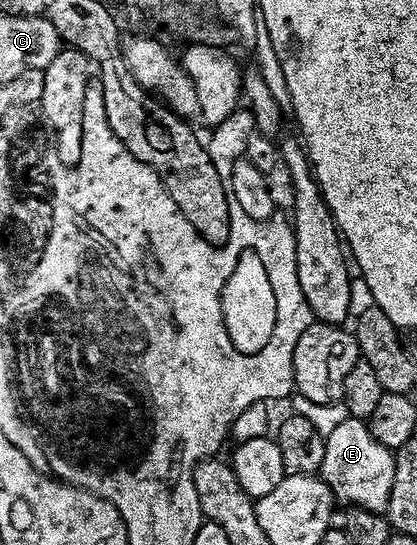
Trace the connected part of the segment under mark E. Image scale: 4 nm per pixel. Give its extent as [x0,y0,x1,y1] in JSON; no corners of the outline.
[319,417,394,514]

